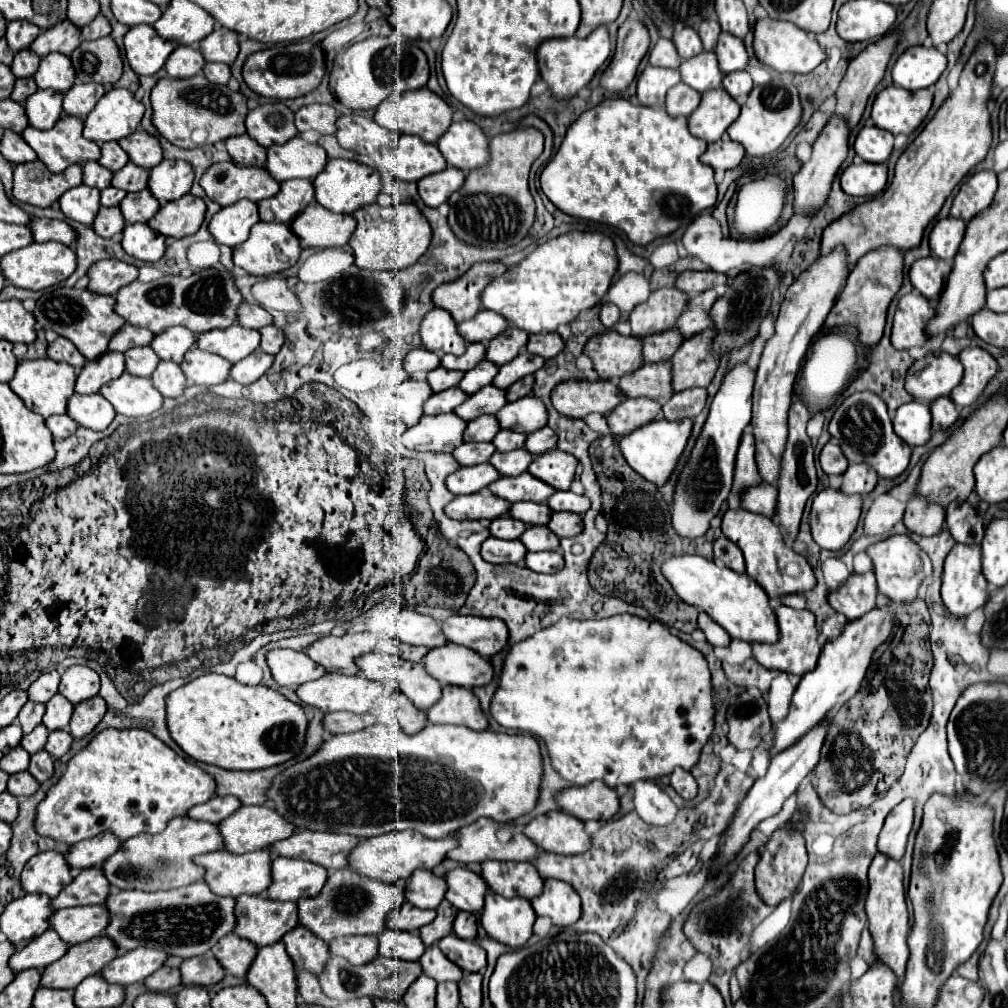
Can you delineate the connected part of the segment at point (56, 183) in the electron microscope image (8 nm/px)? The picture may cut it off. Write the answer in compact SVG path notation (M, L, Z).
M26 162L14 168L14 188L12 194L16 200L24 204L32 204L38 208L48 208L54 204L66 190L82 184L82 166L72 164L60 174L48 172L48 168L40 162Z

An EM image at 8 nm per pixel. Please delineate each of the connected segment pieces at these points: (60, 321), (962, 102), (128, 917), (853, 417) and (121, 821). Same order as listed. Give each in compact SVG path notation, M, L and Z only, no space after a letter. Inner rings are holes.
M56 288L54 292L44 292L36 300L34 318L44 330L54 330L56 334L68 338L86 360L96 360L106 352L108 336L124 326L124 320L114 314L114 298L92 294L88 290L76 290L76 288Z
M984 42L966 62L958 88L946 98L934 118L924 126L916 140L902 152L896 162L896 178L892 184L876 198L856 206L852 212L844 214L836 222L824 228L820 256L828 256L832 250L842 246L846 250L848 266L854 266L866 252L878 250L882 246L894 246L900 252L920 246L926 226L940 212L942 204L954 190L954 186L984 160L990 142L990 114L986 102L990 98L990 86L996 66L996 50L992 44ZM984 62L988 68L982 76L976 76L976 64Z
M200 880L182 888L162 890L162 892L142 892L142 890L120 890L112 892L104 906L110 914L110 924L104 934L118 946L120 954L134 948L146 946L166 952L168 956L192 958L206 954L222 936L232 932L234 918L234 898L216 896Z
M856 392L848 396L834 412L828 432L832 434L832 438L836 438L838 446L842 448L850 464L864 462L872 466L880 478L894 480L908 468L910 446L896 436L896 432L892 430L892 420L886 412L884 400L880 400L878 396L872 396L872 392Z
M108 728L70 758L62 778L38 804L34 830L66 844L94 838L100 832L112 832L124 842L142 832L162 832L172 818L184 816L192 806L212 796L212 776L176 754L152 732Z

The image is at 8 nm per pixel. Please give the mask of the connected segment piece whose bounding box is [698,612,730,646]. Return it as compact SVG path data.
M700 612L698 628L706 634L708 644L712 644L712 646L728 646L730 644L730 636L706 612Z

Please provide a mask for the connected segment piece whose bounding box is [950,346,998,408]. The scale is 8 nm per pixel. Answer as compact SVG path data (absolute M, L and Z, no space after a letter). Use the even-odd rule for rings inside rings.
M978 346L962 350L958 358L964 366L964 378L960 386L956 386L956 392L952 392L950 398L958 408L966 408L972 406L982 396L984 388L998 372L998 364L986 350Z

